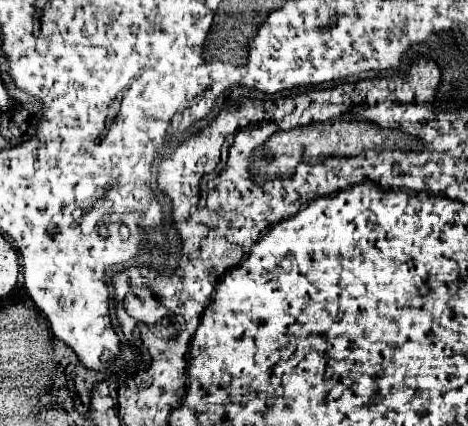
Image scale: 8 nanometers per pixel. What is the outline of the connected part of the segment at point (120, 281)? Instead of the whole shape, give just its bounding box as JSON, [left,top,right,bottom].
[112,269,129,302]

